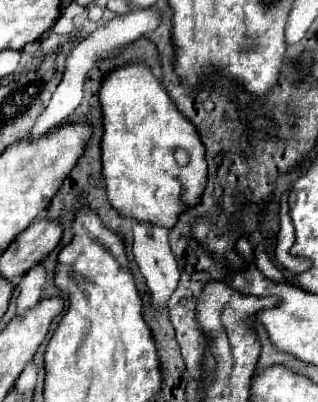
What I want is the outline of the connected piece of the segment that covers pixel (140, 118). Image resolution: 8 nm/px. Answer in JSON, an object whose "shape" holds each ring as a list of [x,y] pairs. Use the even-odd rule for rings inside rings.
{"shape":[[[126,64],[110,72],[100,88],[100,106],[104,112],[102,176],[112,208],[124,218],[172,230],[186,208],[200,204],[206,188],[200,136],[144,64]],[[176,150],[188,154],[186,166],[176,162]]]}

